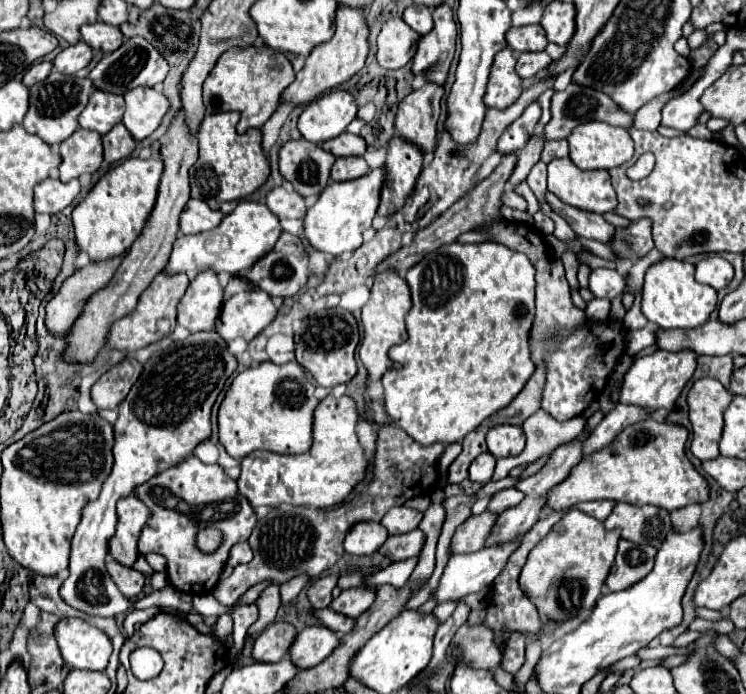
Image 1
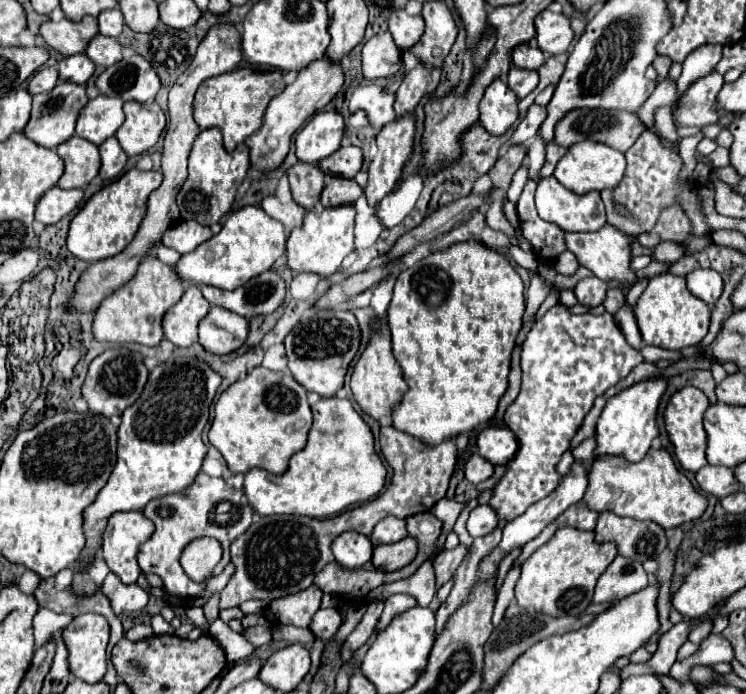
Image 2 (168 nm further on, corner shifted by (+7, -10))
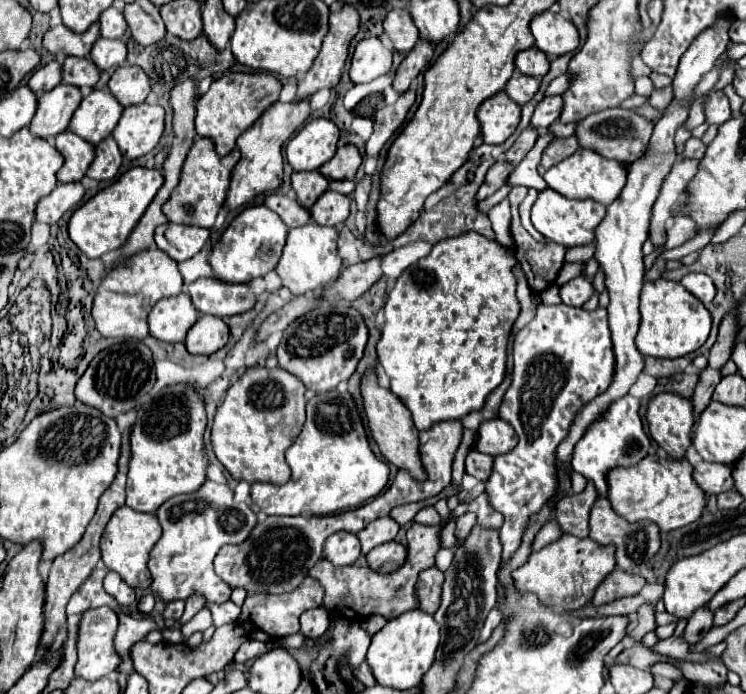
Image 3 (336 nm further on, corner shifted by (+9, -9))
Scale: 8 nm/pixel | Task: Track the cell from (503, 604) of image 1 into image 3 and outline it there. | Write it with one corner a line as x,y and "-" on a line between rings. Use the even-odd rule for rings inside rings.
590,483
580,495
572,493
562,497
556,507
556,521
560,523
562,531
580,539
588,537
588,515
596,499
598,493
594,491
594,487
590,487

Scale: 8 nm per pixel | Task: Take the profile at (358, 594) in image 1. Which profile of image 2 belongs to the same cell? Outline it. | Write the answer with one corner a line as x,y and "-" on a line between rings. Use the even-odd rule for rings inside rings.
326,608
326,610
318,610
314,614
310,630
322,640
330,640
332,634
336,634
340,626
342,626
340,612
336,608

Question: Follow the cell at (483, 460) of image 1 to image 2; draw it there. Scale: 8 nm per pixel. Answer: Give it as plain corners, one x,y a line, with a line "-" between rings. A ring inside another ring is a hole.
474,454
474,456
466,462
464,478
466,478
470,484
480,484
480,482
488,480
492,474
494,474
494,466
488,464
488,460
484,460
484,458
478,456
478,454

